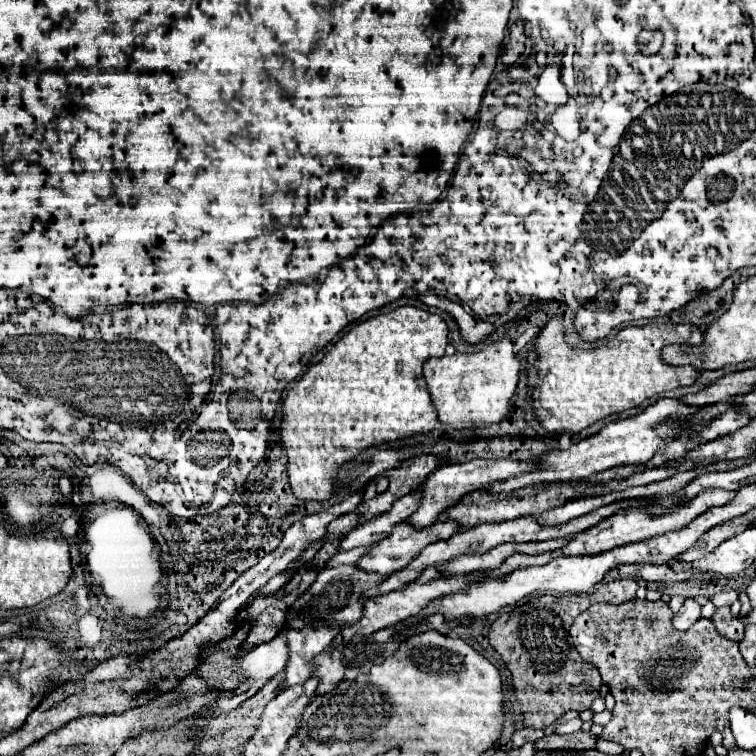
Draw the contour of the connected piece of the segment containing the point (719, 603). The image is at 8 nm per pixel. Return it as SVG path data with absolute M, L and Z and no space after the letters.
M722 591L722 593L716 593L710 601L716 607L724 607L724 605L732 605L736 599L738 599L738 591Z

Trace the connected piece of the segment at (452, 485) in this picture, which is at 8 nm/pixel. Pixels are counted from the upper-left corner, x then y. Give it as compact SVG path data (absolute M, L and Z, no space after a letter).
M474 459L468 463L454 463L454 465L440 465L422 485L424 497L420 501L418 511L408 519L410 525L416 529L424 529L436 523L438 513L444 513L448 505L454 505L464 493L472 493L484 489L484 485L492 485L492 481L504 481L504 477L516 477L516 473L526 473L528 461L512 461L512 459Z

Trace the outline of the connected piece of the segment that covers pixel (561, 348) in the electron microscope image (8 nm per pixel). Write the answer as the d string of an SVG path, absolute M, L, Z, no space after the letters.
M562 317L550 319L536 337L534 345L540 359L538 383L532 393L532 409L536 421L548 433L580 433L592 423L638 407L644 403L644 399L660 395L662 391L692 385L698 377L694 367L672 367L660 361L662 347L674 343L700 345L702 333L690 323L648 323L642 327L626 327L596 349L572 349L564 341Z

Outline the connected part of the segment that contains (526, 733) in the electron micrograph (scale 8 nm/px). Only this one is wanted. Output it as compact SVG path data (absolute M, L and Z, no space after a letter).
M524 727L520 731L514 733L514 747L518 745L524 745L528 741L538 741L544 737L544 731L538 731L538 729L530 729L530 727Z

